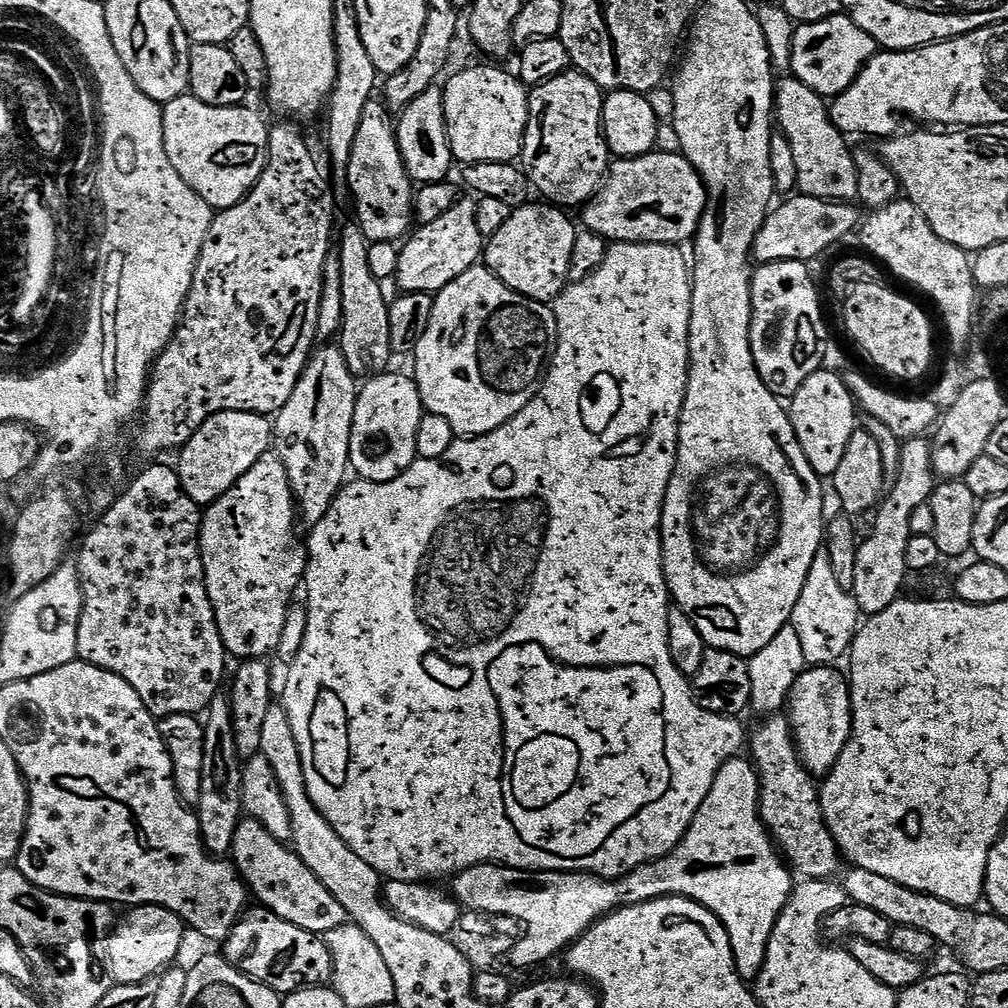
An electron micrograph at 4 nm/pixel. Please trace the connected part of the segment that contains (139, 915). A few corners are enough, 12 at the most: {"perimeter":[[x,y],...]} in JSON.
{"perimeter":[[162,906],[119,917],[106,967],[116,984],[177,963],[186,925]]}

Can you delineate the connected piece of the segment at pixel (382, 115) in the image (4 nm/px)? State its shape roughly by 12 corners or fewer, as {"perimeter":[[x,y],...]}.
{"perimeter":[[362,110],[348,167],[368,241],[414,228],[414,181],[394,120]]}

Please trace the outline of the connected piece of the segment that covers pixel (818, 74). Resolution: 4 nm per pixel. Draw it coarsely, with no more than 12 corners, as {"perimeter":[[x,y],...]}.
{"perimeter":[[851,16],[801,24],[791,75],[835,98],[878,45]]}

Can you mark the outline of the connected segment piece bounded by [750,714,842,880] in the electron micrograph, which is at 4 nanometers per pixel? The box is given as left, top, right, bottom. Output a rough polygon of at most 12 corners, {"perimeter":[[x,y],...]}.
{"perimeter":[[789,717],[750,736],[760,819],[797,877],[842,853]]}

